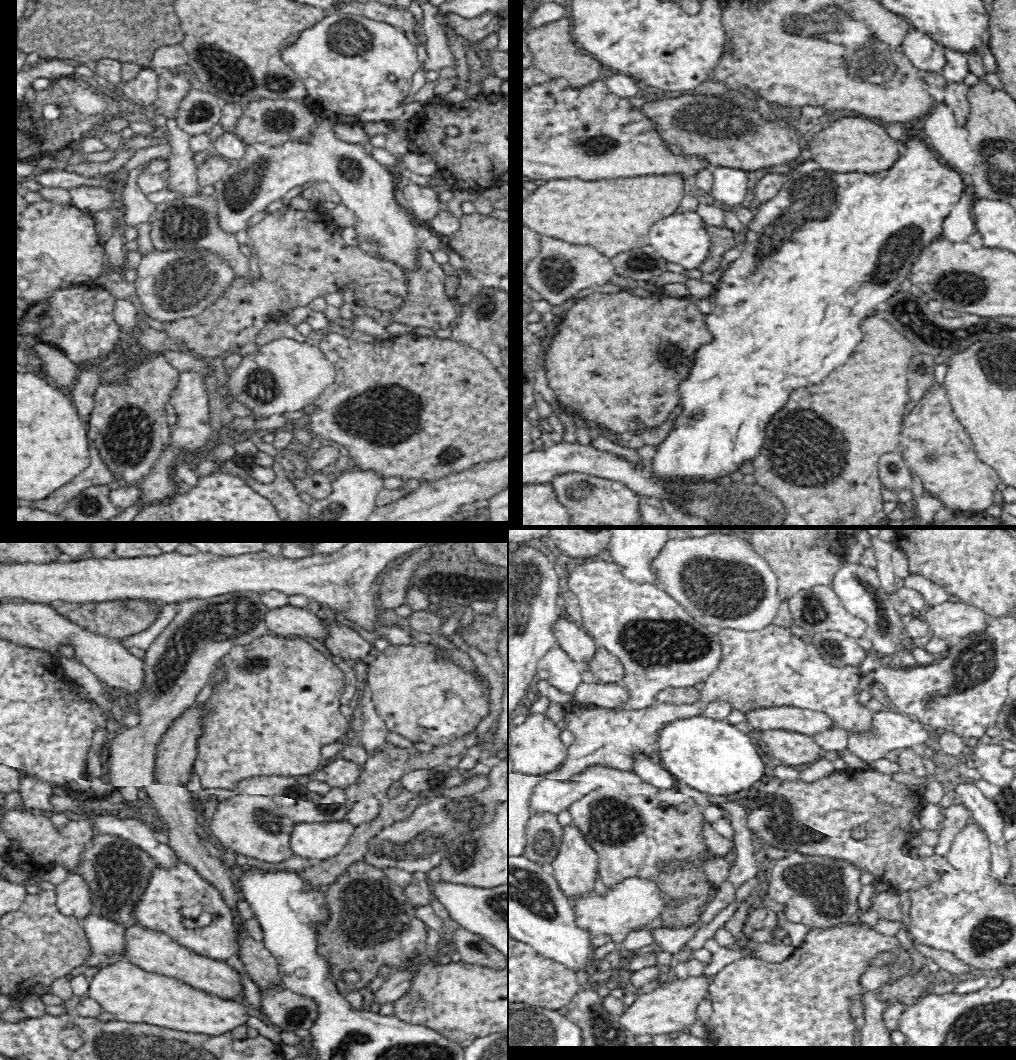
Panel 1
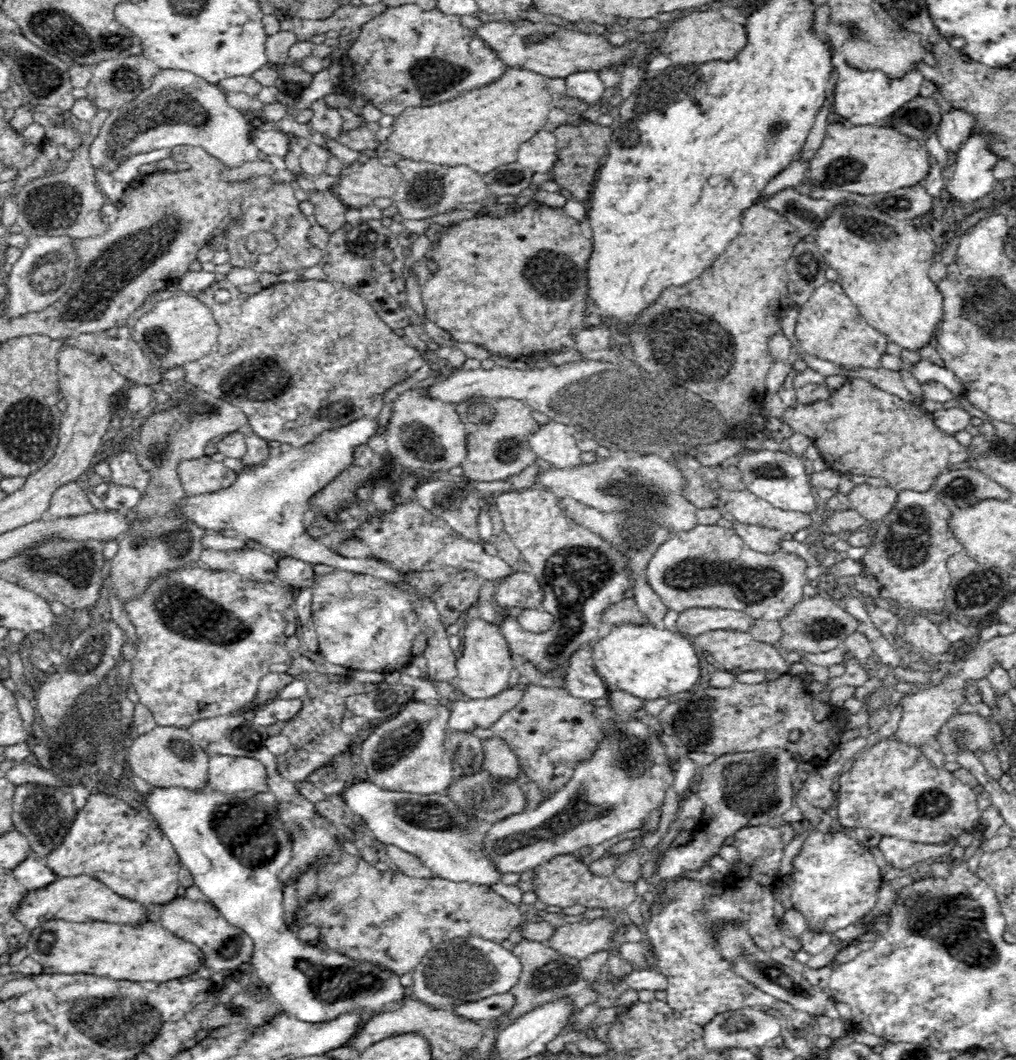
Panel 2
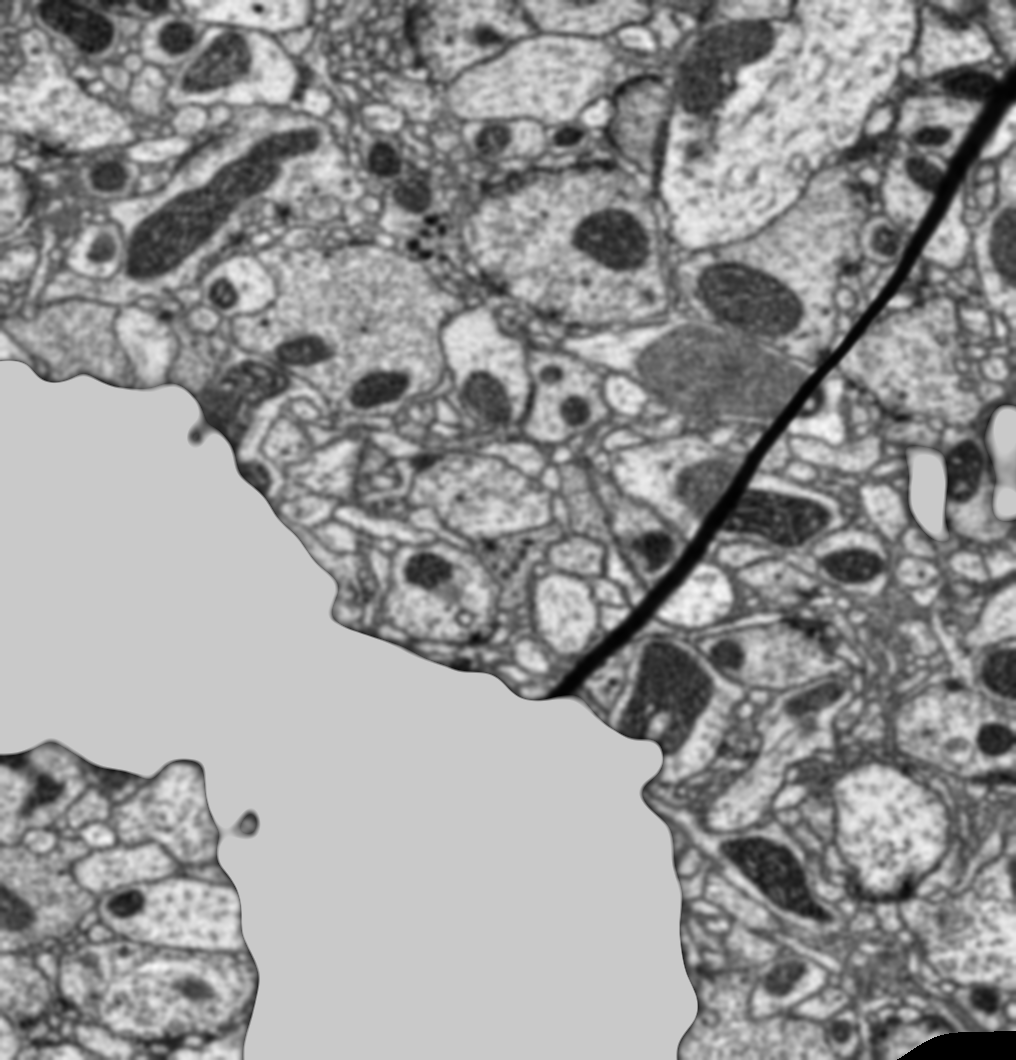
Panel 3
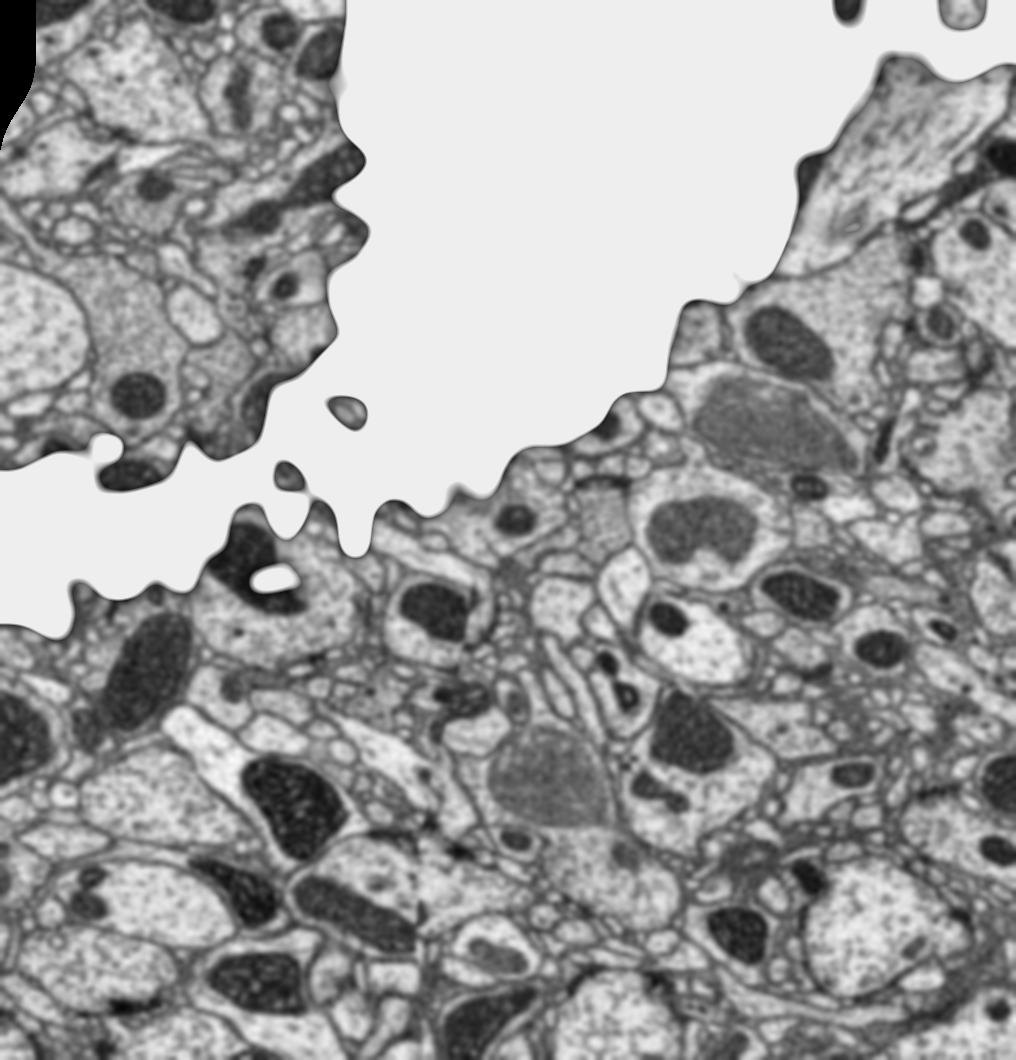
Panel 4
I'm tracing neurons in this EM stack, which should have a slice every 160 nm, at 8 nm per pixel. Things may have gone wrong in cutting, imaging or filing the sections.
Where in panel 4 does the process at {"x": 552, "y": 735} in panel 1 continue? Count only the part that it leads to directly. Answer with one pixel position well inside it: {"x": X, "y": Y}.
{"x": 557, "y": 602}

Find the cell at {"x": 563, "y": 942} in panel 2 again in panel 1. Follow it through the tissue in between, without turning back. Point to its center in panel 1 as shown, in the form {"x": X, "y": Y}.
{"x": 669, "y": 1010}

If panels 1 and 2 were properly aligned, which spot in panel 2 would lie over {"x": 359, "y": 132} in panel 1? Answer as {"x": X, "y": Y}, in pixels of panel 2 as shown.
{"x": 218, "y": 90}

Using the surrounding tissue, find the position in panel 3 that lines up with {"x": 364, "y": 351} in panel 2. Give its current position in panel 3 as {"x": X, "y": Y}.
{"x": 431, "y": 315}

